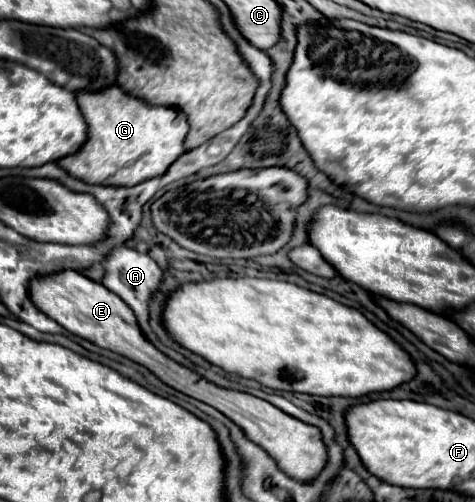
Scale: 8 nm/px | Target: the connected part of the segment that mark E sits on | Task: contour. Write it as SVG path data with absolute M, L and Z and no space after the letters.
M63 271L57 275L45 275L45 277L33 279L31 299L35 301L35 305L39 305L39 309L43 313L47 313L51 319L55 319L59 325L63 325L73 335L79 335L79 337L95 343L97 347L115 351L119 355L125 355L125 357L145 365L163 383L171 385L173 389L219 409L223 415L227 415L231 421L235 421L253 443L263 447L275 459L279 469L283 473L287 473L291 479L311 483L325 469L327 449L321 439L319 427L303 423L303 421L283 413L281 409L267 403L265 399L259 399L259 397L243 393L243 391L219 387L219 385L207 381L205 377L197 375L195 371L187 369L185 365L169 359L155 345L151 345L151 341L145 337L143 329L137 323L133 309L121 297L117 297L113 291L109 291L105 285L95 283L77 271Z

